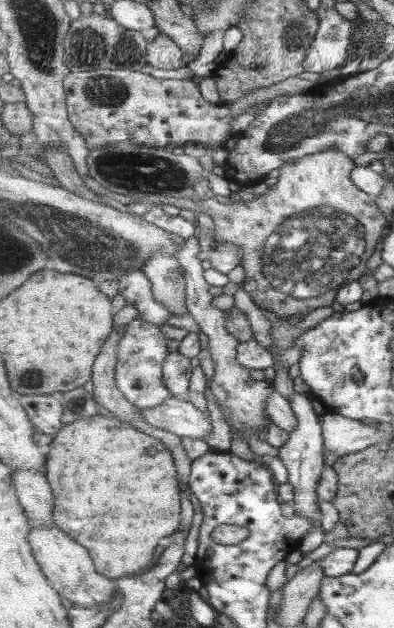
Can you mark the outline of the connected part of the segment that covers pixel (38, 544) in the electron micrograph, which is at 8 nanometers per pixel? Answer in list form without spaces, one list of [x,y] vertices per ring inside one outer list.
[[[57,524],[41,528],[32,526],[28,539],[30,544],[33,544],[33,552],[41,570],[48,576],[53,589],[60,593],[61,598],[69,599],[74,606],[97,608],[110,603],[110,600],[117,596],[118,586],[113,584],[113,580],[96,571],[89,550],[79,542],[71,540],[69,534],[63,532]]]

